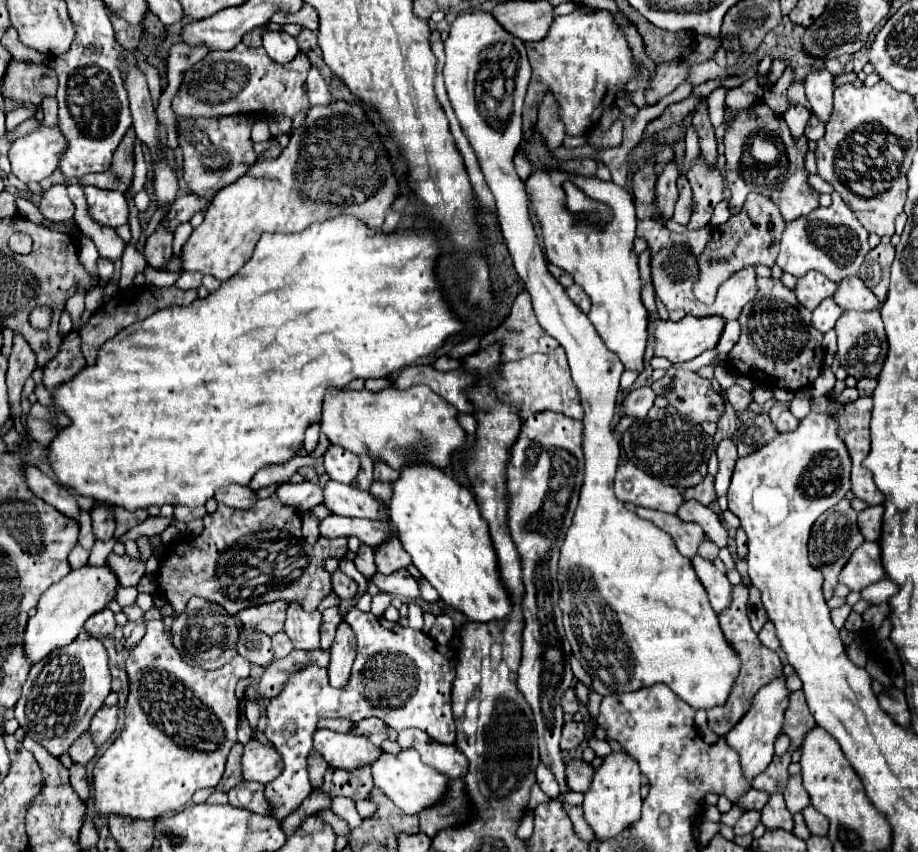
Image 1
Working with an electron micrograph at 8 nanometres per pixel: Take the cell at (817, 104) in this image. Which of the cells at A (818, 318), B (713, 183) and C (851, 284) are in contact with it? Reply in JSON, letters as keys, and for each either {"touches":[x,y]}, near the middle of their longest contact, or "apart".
{"A":"apart","B":"apart","C":"apart"}

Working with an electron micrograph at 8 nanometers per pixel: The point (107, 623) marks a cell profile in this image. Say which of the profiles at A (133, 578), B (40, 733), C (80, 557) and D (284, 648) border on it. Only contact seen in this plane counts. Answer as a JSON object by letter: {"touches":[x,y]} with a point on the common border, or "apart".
{"A":"apart","B":{"touches":[91,634]},"C":"apart","D":"apart"}

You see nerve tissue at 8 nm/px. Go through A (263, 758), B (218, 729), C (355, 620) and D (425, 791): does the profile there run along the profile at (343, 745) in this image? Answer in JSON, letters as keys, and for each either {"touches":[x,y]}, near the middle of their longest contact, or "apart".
{"A":"apart","B":"apart","C":{"touches":[312,738]},"D":{"touches":[376,759]}}

